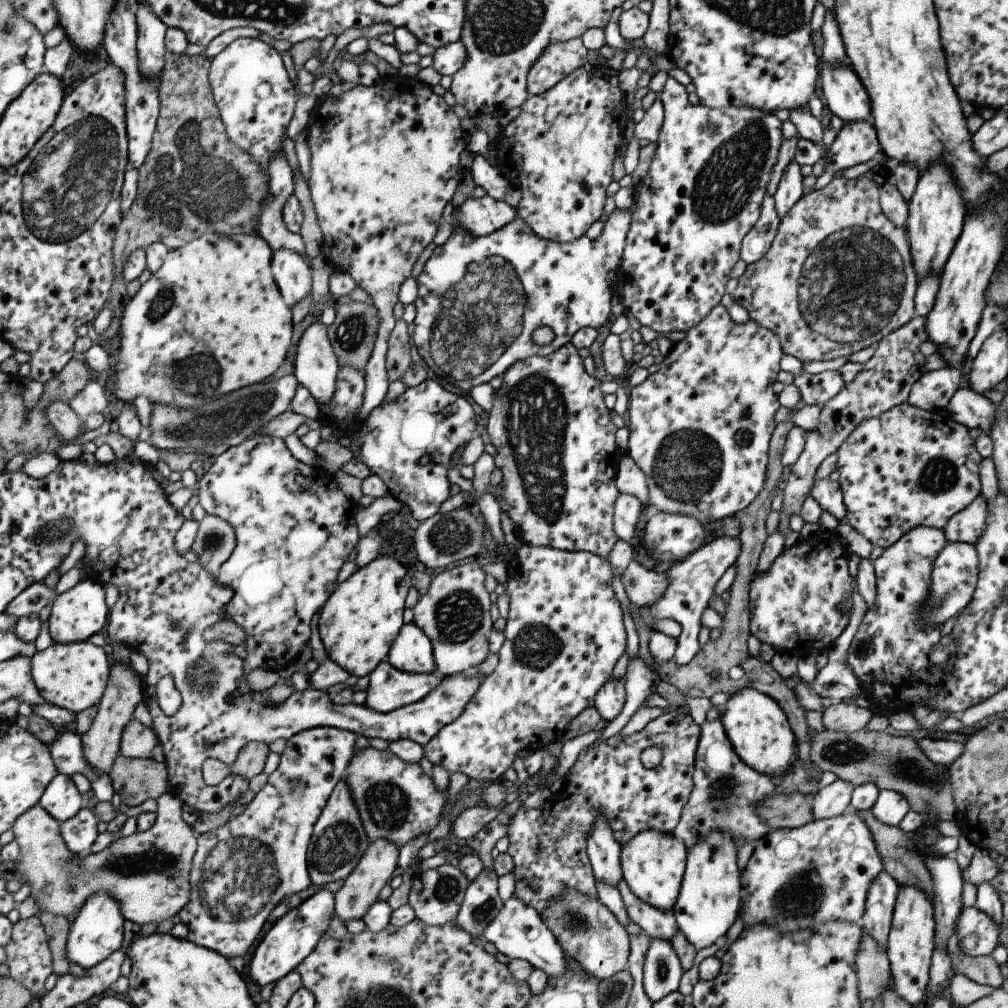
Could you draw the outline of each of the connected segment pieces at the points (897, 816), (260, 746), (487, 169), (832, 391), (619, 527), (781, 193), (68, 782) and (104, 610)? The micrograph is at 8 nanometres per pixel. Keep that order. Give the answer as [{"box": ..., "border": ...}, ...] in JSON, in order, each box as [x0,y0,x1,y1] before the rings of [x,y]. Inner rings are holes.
[{"box":[871,789,911,826],"border":[[[880,789],[877,802],[871,812],[879,822],[889,826],[899,826],[910,810],[911,807],[904,796],[889,789]]]},{"box":[230,741,270,782],"border":[[[253,741],[246,744],[230,766],[231,774],[249,782],[262,773],[270,753],[269,746],[265,743]]]},{"box":[470,154,510,201],"border":[[[475,154],[474,163],[470,169],[470,174],[474,178],[474,183],[482,187],[488,195],[496,201],[504,201],[510,180],[504,178],[497,168],[491,166],[482,154]]]},{"box":[793,371,846,406],"border":[[[804,371],[796,375],[793,384],[798,388],[804,404],[822,406],[837,396],[846,383],[838,371],[823,371],[814,375]]]},{"box":[613,493,643,545],"border":[[[621,493],[616,500],[613,528],[617,539],[636,545],[638,543],[636,524],[642,514],[643,503],[637,497]]]},{"box":[773,162,803,219],"border":[[[792,162],[786,168],[773,197],[778,219],[784,219],[786,214],[803,198],[803,188],[800,166],[796,162]]]},{"box":[40,773,86,824],"border":[[[59,773],[40,798],[40,806],[60,824],[74,818],[85,807],[86,798],[78,791],[70,775]]]},{"box":[50,578,111,643],"border":[[[81,578],[74,588],[58,595],[50,614],[50,636],[53,643],[78,643],[101,632],[108,623],[111,610],[105,602],[105,586],[99,579]]]}]

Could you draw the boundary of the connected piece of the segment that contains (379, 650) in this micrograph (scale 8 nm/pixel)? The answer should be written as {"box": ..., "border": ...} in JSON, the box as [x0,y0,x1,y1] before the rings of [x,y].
{"box":[318,555,413,676],"border":[[[391,555],[377,557],[367,566],[360,567],[328,598],[320,611],[318,629],[328,657],[343,667],[350,675],[369,676],[390,653],[393,641],[404,625],[403,613],[406,609],[406,598],[413,581],[408,575],[408,568]]]}

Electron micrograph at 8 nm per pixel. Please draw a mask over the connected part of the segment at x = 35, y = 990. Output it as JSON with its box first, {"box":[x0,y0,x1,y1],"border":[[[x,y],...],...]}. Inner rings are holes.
{"box":[4,916,53,996],"border":[[[38,916],[20,919],[13,926],[10,943],[4,947],[8,957],[6,965],[9,976],[24,986],[33,996],[42,996],[53,980],[53,959],[48,946],[48,938]]]}

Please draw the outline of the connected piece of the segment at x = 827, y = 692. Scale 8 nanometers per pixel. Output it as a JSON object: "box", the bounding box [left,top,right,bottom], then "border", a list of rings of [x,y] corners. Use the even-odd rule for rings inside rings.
{"box":[812,590,867,703],"border":[[[853,590],[851,594],[851,602],[853,603],[853,608],[848,616],[848,627],[842,632],[842,635],[837,639],[834,647],[828,651],[828,664],[817,673],[816,680],[814,680],[814,686],[812,689],[823,699],[830,698],[833,703],[840,703],[843,700],[848,700],[859,696],[862,693],[860,682],[858,678],[854,675],[853,669],[850,668],[847,662],[847,653],[850,649],[852,640],[856,635],[857,629],[866,615],[867,605],[865,599],[860,595],[859,591]]]}

